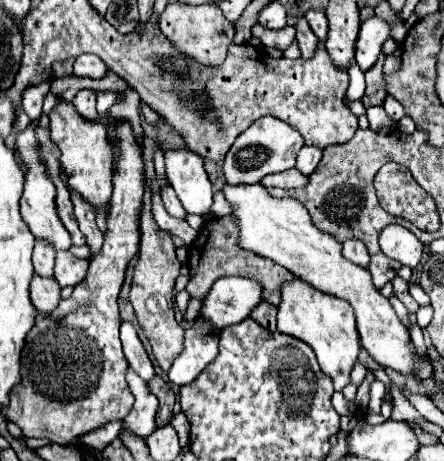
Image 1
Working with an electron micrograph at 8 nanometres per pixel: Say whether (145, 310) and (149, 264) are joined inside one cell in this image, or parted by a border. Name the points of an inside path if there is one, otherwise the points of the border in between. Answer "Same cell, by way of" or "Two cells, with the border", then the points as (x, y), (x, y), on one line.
Same cell, by way of (141, 304), (144, 294)

